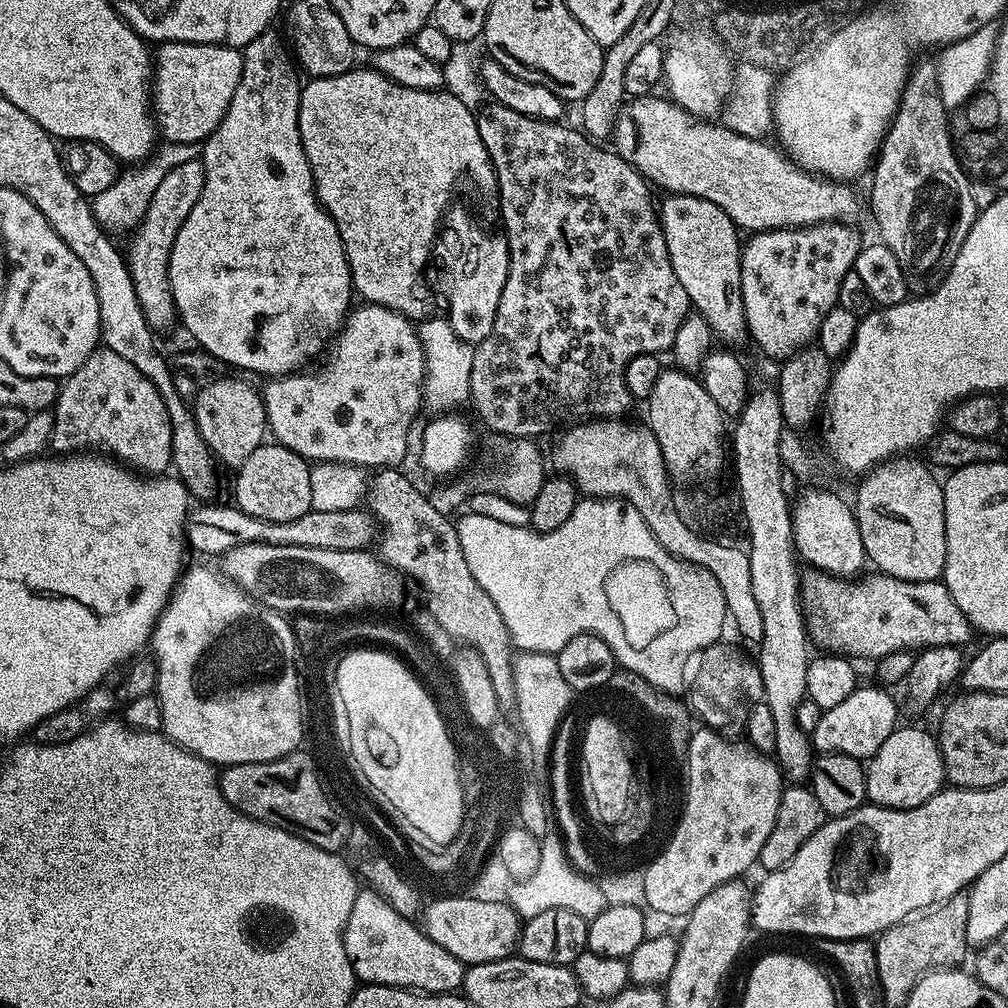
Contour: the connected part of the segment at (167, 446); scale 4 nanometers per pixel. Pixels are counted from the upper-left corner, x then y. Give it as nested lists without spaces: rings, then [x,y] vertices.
[[[97,347],[82,367],[63,381],[52,417],[54,430],[50,448],[56,451],[53,453],[76,454],[81,450],[101,448],[109,452],[104,454],[117,461],[128,460],[127,467],[137,468],[132,469],[137,473],[164,474],[169,471],[172,463],[170,414],[158,390],[154,390],[151,382],[130,366],[126,358],[114,354],[114,350]]]

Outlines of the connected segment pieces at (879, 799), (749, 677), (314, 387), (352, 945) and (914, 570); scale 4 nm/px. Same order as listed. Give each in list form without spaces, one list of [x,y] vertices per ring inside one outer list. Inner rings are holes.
[[[895,728],[867,761],[864,773],[868,800],[879,808],[922,806],[922,802],[934,798],[946,784],[940,741],[924,728]]]
[[[722,640],[717,641],[701,651],[698,674],[689,683],[686,700],[689,709],[700,716],[703,725],[715,731],[732,734],[732,731],[743,731],[753,705],[763,699],[764,683],[757,661],[738,647],[724,643]]]
[[[361,303],[349,311],[327,349],[324,364],[313,372],[297,370],[269,379],[262,388],[268,427],[275,443],[294,450],[309,462],[352,464],[379,470],[399,465],[408,452],[408,435],[424,404],[424,350],[417,325],[401,312]]]
[[[371,890],[357,891],[354,910],[344,927],[344,945],[357,981],[385,984],[425,994],[452,994],[463,985],[466,965],[450,950],[434,943],[407,916],[398,914],[382,897]]]
[[[893,458],[863,477],[854,499],[864,555],[877,573],[906,582],[940,580],[946,566],[944,485],[923,459]]]

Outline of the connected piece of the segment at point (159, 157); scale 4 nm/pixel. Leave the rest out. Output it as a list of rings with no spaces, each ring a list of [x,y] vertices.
[[[201,142],[161,143],[158,151],[147,163],[124,170],[128,172],[121,171],[116,180],[110,182],[106,190],[102,190],[102,194],[91,197],[90,203],[96,221],[110,230],[113,230],[112,228],[135,229],[143,220],[146,210],[150,210],[150,198],[154,198],[154,194],[158,191],[158,182],[162,182],[162,178],[166,178],[166,174],[170,174],[174,166],[182,166],[182,162],[199,160],[203,155],[204,145]]]

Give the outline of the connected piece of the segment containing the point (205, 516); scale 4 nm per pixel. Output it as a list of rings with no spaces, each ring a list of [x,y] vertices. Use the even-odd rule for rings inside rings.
[[[208,504],[205,508],[193,507],[189,511],[184,535],[191,551],[193,548],[196,552],[216,557],[243,544],[314,546],[314,550],[364,550],[371,540],[373,543],[374,520],[367,511],[354,507],[350,510],[312,510],[302,514],[302,518],[294,518],[294,522],[266,522],[235,506],[223,508],[220,504]]]

